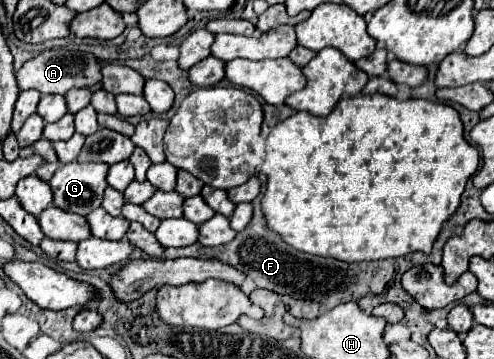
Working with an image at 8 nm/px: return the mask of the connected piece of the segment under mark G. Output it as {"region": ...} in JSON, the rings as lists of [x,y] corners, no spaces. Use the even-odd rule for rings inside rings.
{"region":[[[69,162],[55,170],[49,186],[53,190],[53,206],[87,216],[101,206],[103,190],[107,186],[107,166],[99,162]]]}

